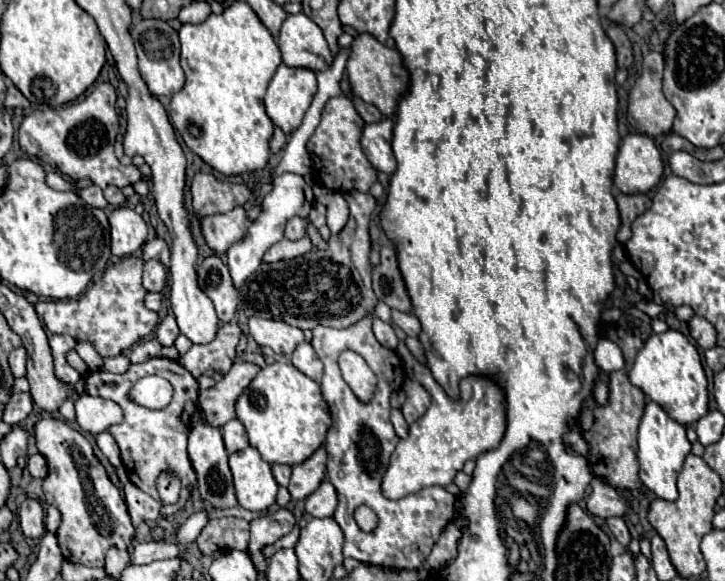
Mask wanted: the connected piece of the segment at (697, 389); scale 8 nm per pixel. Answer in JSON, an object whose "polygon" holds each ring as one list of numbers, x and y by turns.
{"polygon":[[668,329,664,333,650,335,650,339,638,351,628,377,646,393,646,397,656,401,672,419,682,425,692,425,704,417,704,413,708,413,708,381,698,349,680,331]]}

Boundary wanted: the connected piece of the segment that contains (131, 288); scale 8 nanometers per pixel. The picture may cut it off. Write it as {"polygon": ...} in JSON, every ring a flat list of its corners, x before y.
{"polygon":[[122,257,118,263,110,265,102,279,96,281,86,293,68,301,44,301,36,305,44,327,54,335,72,335,76,341,90,341,102,357,116,357,130,349,136,341,150,335,156,327,156,313,146,309,142,287,142,259]]}

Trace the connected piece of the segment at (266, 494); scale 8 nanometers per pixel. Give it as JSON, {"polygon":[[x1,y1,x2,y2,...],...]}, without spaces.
{"polygon":[[246,447,230,455,230,471,238,503,248,511,266,511,276,503,278,485,270,465,254,447]]}

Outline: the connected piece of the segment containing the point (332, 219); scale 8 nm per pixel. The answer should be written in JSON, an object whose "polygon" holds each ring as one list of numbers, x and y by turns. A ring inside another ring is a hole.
{"polygon":[[318,183,314,185,314,195,316,195,316,201,320,201,328,207,328,223,326,225,330,229,330,235,340,233,349,217,348,203,344,201,344,197,340,193,324,189]]}

